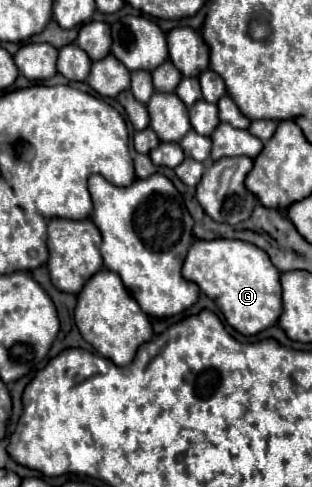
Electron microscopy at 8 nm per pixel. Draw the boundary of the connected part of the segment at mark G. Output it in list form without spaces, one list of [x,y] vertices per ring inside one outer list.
[[[214,239],[214,241],[194,241],[188,249],[182,275],[216,301],[224,313],[228,325],[232,325],[242,335],[256,335],[262,329],[274,325],[282,313],[282,291],[280,291],[280,271],[272,265],[264,249],[240,241],[240,239]]]

